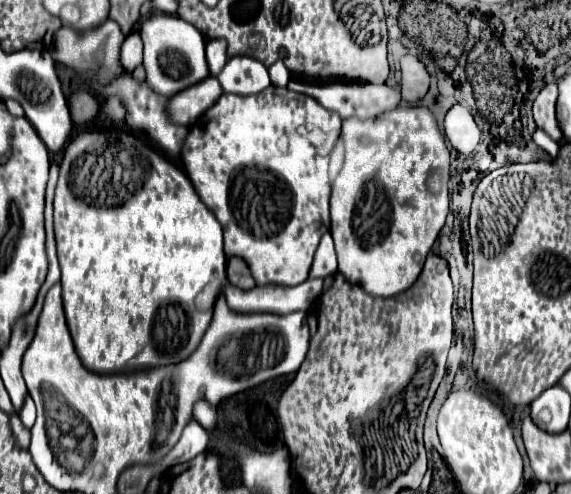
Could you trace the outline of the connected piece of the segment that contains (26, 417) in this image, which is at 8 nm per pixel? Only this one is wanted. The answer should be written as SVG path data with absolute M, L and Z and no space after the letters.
M31 397L25 399L25 403L23 403L21 411L19 411L19 417L21 417L21 423L23 423L27 429L33 427L33 423L35 423L35 405L33 405L33 399L31 399Z

